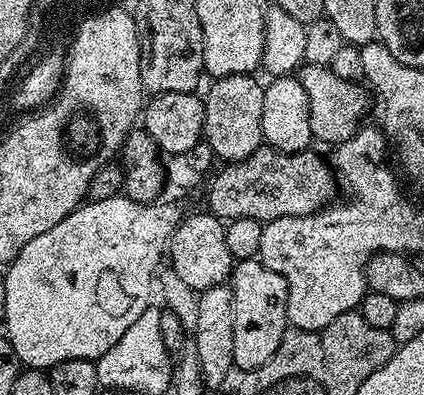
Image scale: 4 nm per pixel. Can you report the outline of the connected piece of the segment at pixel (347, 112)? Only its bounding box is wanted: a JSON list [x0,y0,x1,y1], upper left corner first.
[296,63,371,146]

